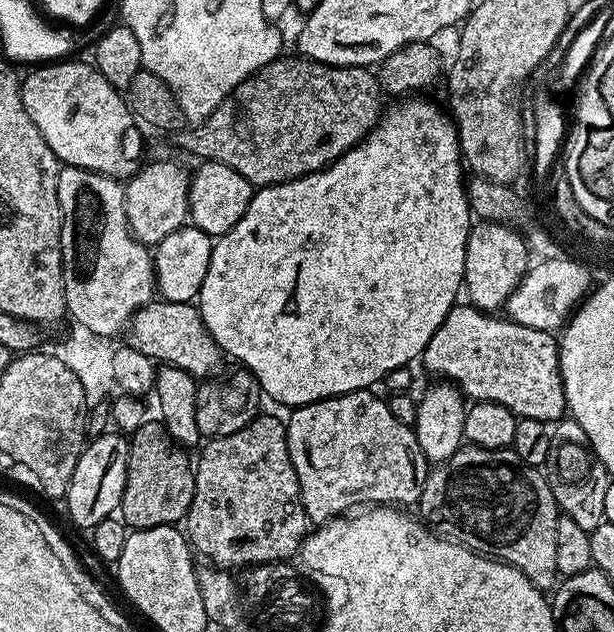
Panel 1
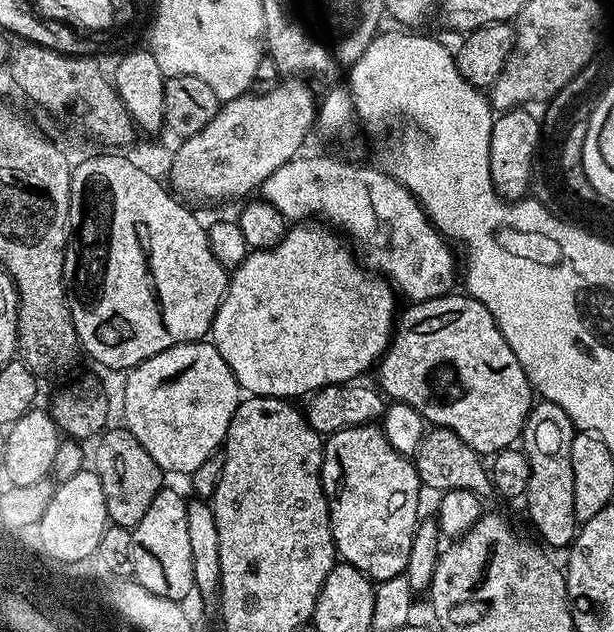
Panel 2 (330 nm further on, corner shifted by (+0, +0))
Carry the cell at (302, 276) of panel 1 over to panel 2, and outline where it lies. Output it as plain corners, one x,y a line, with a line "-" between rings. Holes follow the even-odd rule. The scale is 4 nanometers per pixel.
296,222
285,231
284,236
272,248
249,251
246,259
237,268
231,269
228,289
224,292
224,297
212,322
210,343
218,350
218,354
222,354
222,358
226,360
226,366
230,366
234,378
240,383
241,389
245,393
253,396
279,396
281,398
302,396
304,398
319,391
320,388
329,387
332,384
346,384
362,377
360,375
371,364
373,367
388,349
388,343
392,340
394,331
394,321
398,316
397,293
383,276
365,268
354,255
353,249
335,235
339,236
331,227
325,226
323,223

